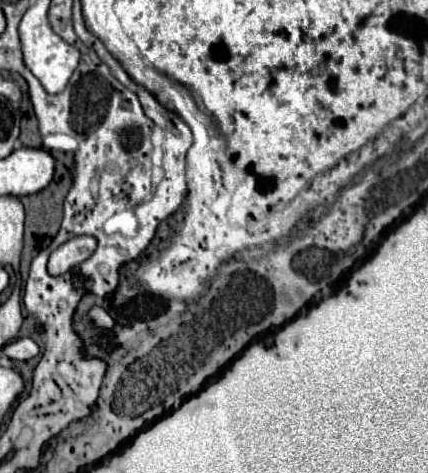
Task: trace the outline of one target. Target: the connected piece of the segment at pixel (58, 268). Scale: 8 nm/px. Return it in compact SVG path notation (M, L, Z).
M93 236L71 238L69 242L61 244L57 250L51 252L47 272L51 276L61 276L61 274L69 272L73 266L87 260L95 252L95 248L97 248L97 240Z

